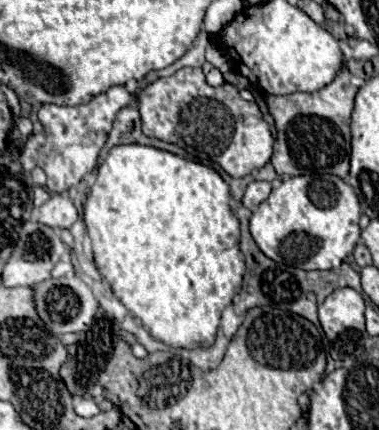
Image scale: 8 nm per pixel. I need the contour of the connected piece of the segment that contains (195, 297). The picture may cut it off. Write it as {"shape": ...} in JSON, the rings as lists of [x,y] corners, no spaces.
{"shape":[[[137,143],[115,145],[109,149],[107,159],[97,169],[97,179],[91,185],[91,191],[85,199],[83,221],[87,225],[87,233],[93,243],[95,263],[97,263],[101,277],[111,285],[113,293],[131,311],[131,315],[137,317],[155,339],[159,339],[167,345],[185,347],[185,349],[213,345],[215,333],[219,327],[219,319],[221,319],[221,311],[231,303],[233,295],[239,293],[241,283],[243,283],[243,273],[245,273],[245,259],[243,259],[243,253],[239,251],[239,219],[233,215],[233,211],[229,207],[229,185],[223,181],[223,177],[215,169],[195,163],[195,161],[189,161],[185,157],[173,155],[169,151],[147,147],[147,145],[137,145]]]}

